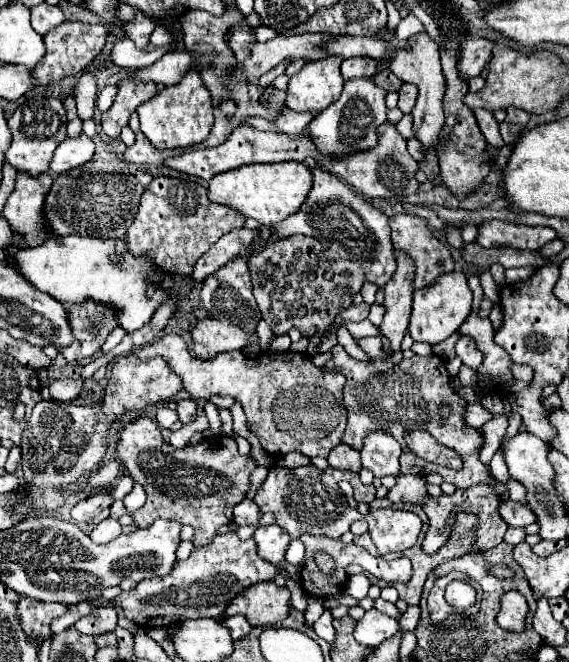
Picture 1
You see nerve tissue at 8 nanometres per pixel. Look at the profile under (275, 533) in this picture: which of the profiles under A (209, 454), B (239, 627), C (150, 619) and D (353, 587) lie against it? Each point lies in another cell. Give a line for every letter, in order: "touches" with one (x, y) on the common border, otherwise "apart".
A: apart
B: apart
C: touches (264, 558)
D: apart

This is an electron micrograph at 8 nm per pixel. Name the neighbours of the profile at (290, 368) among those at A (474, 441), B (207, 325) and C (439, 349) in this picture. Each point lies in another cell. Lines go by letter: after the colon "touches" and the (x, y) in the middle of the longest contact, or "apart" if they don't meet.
A: touches (342, 397)
B: touches (216, 355)
C: apart

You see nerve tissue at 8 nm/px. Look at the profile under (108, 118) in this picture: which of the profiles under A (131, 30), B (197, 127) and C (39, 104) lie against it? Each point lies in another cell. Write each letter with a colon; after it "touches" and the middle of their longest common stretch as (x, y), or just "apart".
A: apart
B: touches (148, 99)
C: apart

